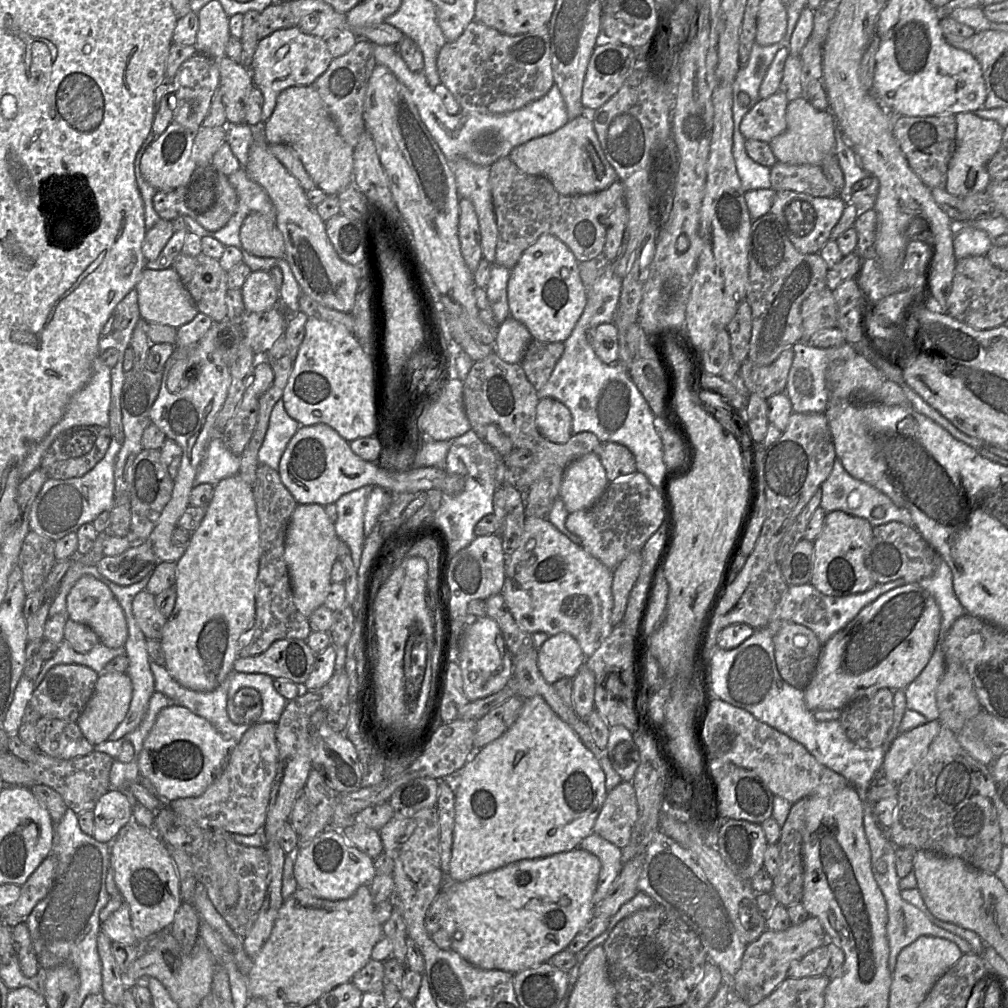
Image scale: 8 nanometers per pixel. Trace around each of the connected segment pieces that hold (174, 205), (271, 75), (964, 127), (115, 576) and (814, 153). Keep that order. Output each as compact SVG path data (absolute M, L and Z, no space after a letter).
M212 164L197 166L188 182L171 191L157 191L153 206L161 219L172 221L179 216L190 216L209 231L224 227L238 207L238 197L228 176L216 170Z
M295 26L276 30L260 40L248 69L255 87L263 94L261 121L265 123L270 118L277 97L283 90L313 84L327 70L332 59L325 40L306 34Z
M973 112L958 113L955 119L957 125L955 151L948 164L945 190L951 196L963 198L985 191L991 180L987 164L1000 147L1003 128L995 120L980 118Z
M149 541L132 545L118 556L103 556L96 564L101 575L108 580L129 586L151 574L158 563Z
M805 96L789 101L786 108L786 129L770 143L777 161L792 165L818 165L826 156L835 154L834 116L830 110L818 110Z

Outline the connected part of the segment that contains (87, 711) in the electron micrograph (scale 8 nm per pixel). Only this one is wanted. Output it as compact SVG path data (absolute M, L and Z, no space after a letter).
M126 672L101 673L94 691L77 719L77 725L93 745L108 740L112 732L124 720L132 699L132 682Z

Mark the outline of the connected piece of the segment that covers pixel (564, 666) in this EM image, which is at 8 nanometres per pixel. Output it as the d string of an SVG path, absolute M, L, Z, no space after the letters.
M562 632L550 636L538 648L538 668L543 678L554 685L563 678L574 678L586 657L577 640Z

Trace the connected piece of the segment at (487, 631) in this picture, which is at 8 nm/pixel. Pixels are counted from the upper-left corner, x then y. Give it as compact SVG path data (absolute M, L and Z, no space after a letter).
M487 616L477 618L466 628L458 664L462 674L464 694L470 702L495 694L506 686L513 676L512 656L494 620Z

